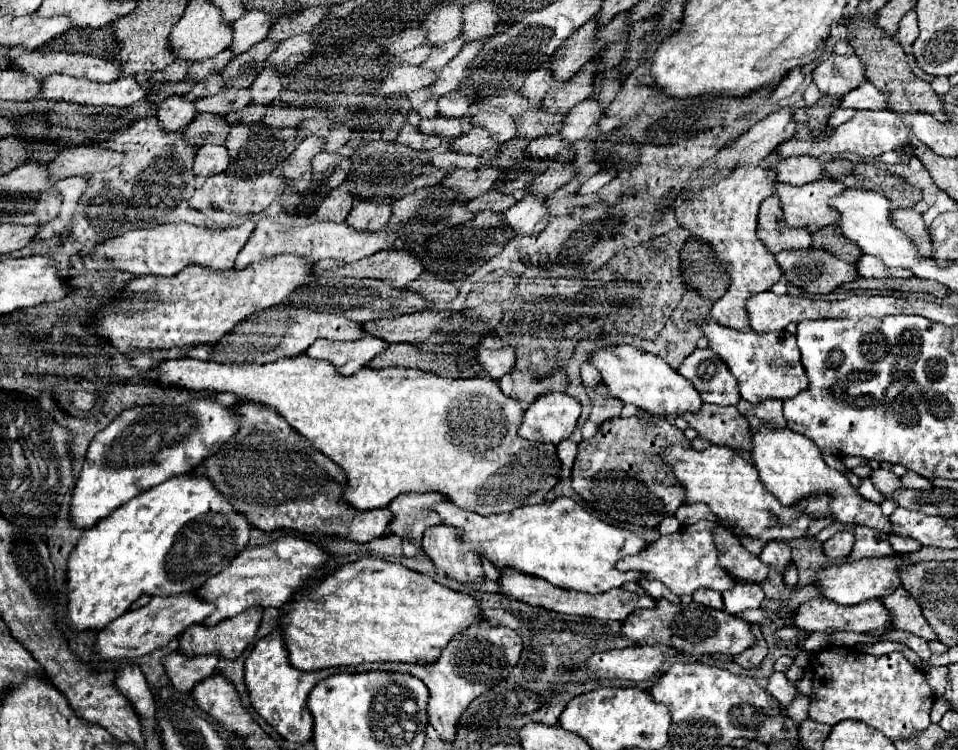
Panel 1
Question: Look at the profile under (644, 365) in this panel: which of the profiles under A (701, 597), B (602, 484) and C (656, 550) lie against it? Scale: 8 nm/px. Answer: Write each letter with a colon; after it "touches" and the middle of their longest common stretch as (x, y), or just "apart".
A: apart
B: touches (657, 416)
C: apart

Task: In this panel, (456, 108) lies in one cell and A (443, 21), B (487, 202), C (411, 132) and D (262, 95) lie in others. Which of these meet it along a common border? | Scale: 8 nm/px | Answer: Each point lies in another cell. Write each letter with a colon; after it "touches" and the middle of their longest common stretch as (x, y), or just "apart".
A: apart
B: apart
C: apart
D: apart

